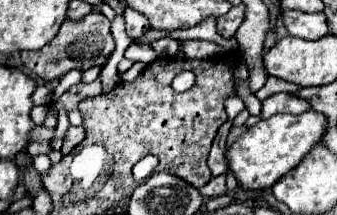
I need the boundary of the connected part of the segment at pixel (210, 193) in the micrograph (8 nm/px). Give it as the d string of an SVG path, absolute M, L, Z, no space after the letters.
M226 175L212 177L200 191L202 191L204 197L218 197L218 195L224 195L224 193L226 193Z

